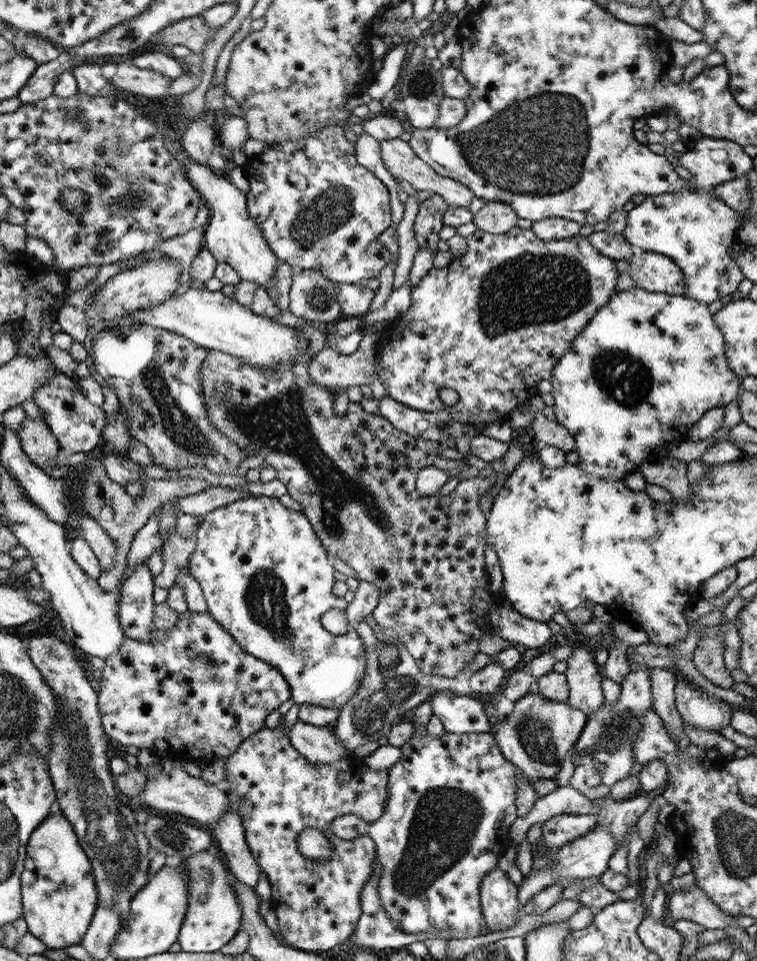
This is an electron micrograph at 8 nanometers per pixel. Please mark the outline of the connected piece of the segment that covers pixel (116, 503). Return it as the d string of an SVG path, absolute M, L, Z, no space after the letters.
M96 449L91 456L86 456L82 462L85 463L85 481L81 483L81 496L84 499L84 510L97 524L107 533L107 536L113 540L115 548L114 564L112 569L102 572L97 578L98 587L105 592L119 590L121 578L124 574L124 568L129 560L126 558L127 550L133 541L134 534L146 523L146 520L153 512L162 506L164 502L169 502L172 498L178 498L201 492L211 486L205 480L196 477L178 477L176 480L165 479L147 479L142 484L142 489L138 497L132 497L127 494L123 486L109 480L103 470L100 458L103 452Z

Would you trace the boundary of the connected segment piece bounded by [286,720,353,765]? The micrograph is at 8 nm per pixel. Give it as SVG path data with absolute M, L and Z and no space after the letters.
M297 720L286 736L291 747L303 756L307 763L327 765L353 755L351 751L341 748L336 737L325 727L316 727Z

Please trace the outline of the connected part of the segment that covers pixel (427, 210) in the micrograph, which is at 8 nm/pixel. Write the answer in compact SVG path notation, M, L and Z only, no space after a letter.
M438 194L431 196L418 203L418 211L412 224L412 231L418 249L436 253L437 240L439 240L438 232L441 230L442 214L447 210L444 200Z

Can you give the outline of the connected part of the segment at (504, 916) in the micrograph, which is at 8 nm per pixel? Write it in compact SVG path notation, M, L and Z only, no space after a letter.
M494 868L481 879L479 902L488 931L509 930L520 917L524 916L516 893L516 886L509 880L507 874L498 868Z

